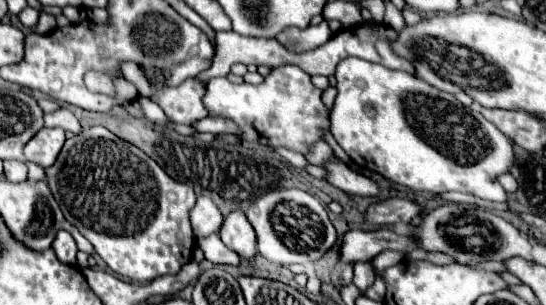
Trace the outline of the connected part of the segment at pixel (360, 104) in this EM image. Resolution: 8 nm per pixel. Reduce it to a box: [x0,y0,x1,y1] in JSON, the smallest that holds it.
[332,58,514,202]

